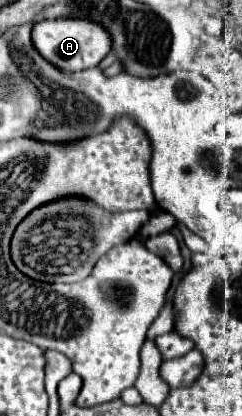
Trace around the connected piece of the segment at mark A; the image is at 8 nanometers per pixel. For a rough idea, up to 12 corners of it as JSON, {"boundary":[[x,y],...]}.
{"boundary":[[85,18],[35,24],[45,60],[75,72],[111,52],[111,34]]}

